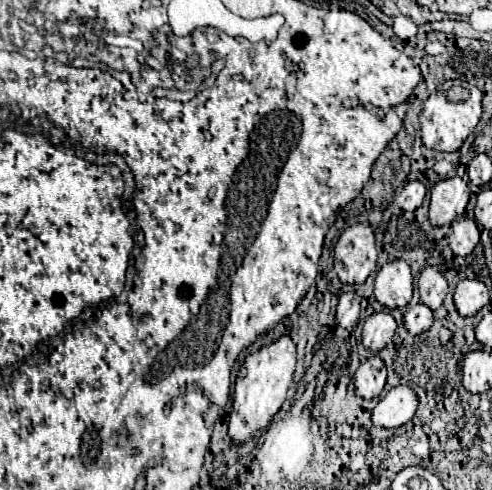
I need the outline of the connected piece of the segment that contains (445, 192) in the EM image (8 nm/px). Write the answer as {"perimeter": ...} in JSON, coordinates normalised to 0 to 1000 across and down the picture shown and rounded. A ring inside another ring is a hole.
{"perimeter":[[[917,361],[884,373],[884,382],[876,386],[872,455],[880,463],[913,459],[921,447],[941,439],[953,398],[953,382],[937,361]]]}

